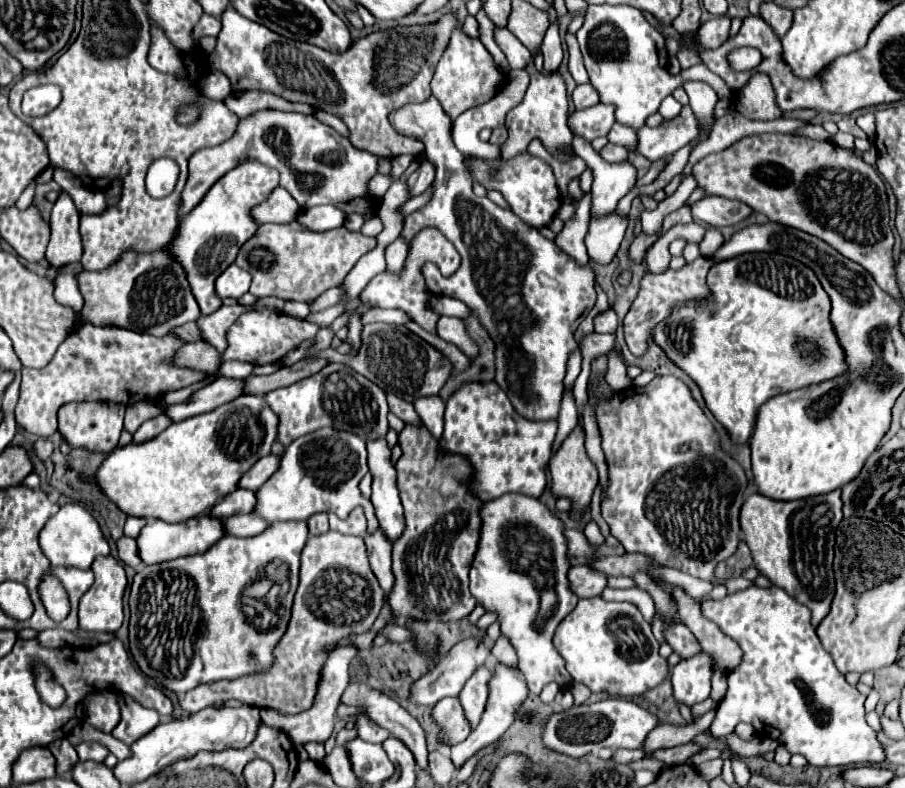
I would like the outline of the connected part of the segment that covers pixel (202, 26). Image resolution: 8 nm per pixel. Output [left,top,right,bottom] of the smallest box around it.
[193,14,221,38]

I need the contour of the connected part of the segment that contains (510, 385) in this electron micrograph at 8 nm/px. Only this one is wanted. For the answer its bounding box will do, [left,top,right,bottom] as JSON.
[389,96,595,422]

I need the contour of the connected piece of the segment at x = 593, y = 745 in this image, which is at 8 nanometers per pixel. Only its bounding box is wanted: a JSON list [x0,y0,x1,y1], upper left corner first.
[541,700,659,758]

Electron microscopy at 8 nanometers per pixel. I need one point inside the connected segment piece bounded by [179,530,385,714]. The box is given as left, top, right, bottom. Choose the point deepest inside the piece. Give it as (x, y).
(338, 595)

